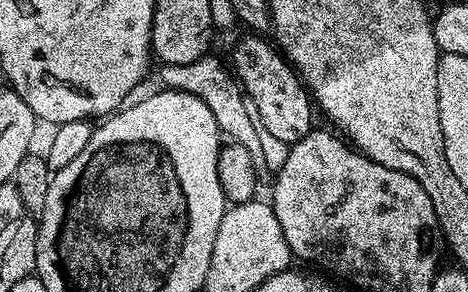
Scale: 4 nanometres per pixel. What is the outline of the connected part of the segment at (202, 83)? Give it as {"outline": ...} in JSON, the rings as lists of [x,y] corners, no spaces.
{"outline":[[[206,55],[195,59],[195,63],[175,63],[174,65],[161,65],[161,85],[166,89],[187,91],[187,95],[195,95],[207,103],[211,115],[215,115],[215,123],[221,128],[222,134],[232,144],[242,145],[251,155],[254,170],[258,178],[265,179],[270,176],[267,159],[263,156],[263,147],[259,144],[259,134],[255,132],[255,113],[251,108],[242,88],[237,83],[236,76],[231,72],[230,66],[225,65],[214,55]]]}

